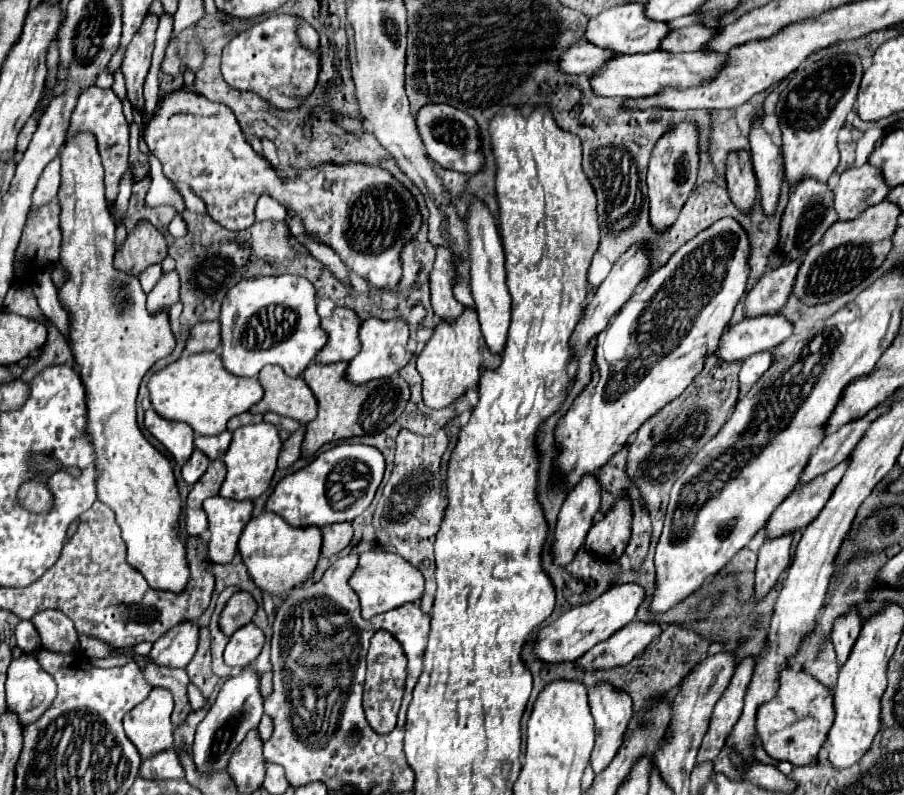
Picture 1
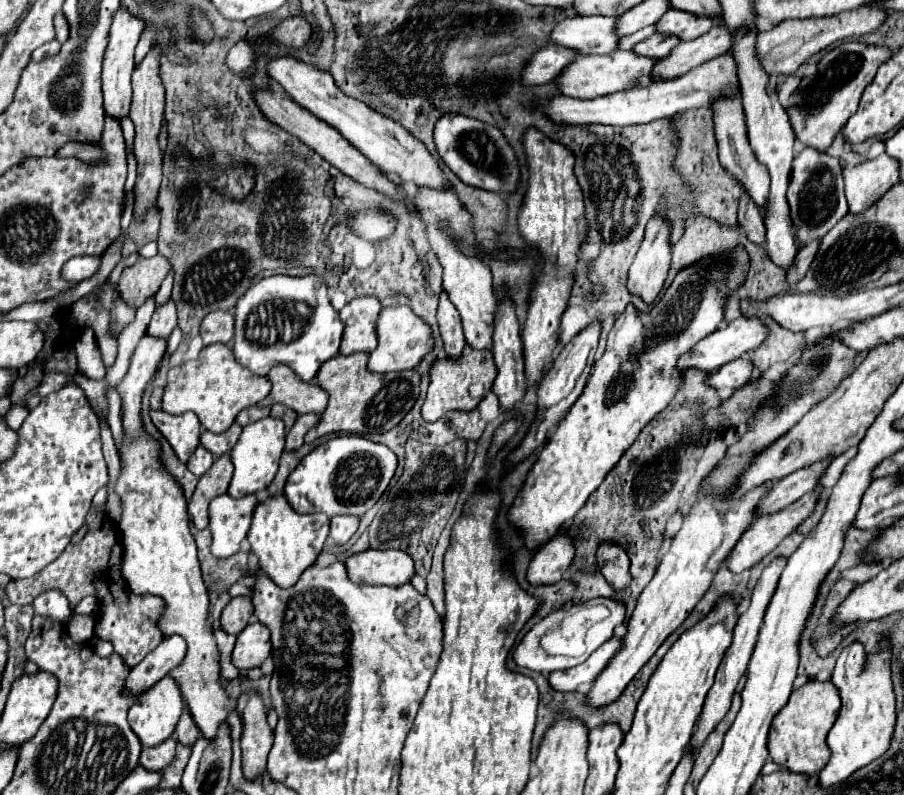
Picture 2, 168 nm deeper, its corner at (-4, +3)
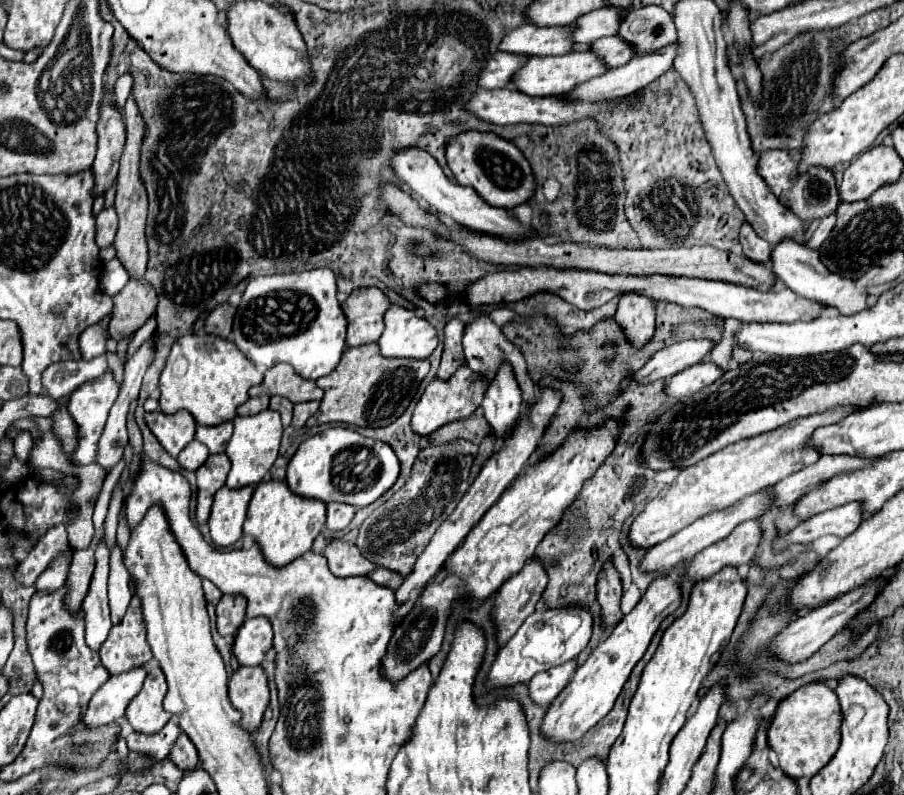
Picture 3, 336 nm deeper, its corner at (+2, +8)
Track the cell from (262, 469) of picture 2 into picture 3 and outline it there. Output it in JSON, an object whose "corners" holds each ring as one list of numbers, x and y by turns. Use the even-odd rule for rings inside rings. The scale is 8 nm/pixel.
{"corners":[[262,410,254,416,236,416,234,418,234,434,226,446,226,454,232,462,232,470,228,474,228,488,242,488,242,486,256,486,266,472,272,468,274,460,278,458,278,446,282,438,282,422,280,414,274,410]]}

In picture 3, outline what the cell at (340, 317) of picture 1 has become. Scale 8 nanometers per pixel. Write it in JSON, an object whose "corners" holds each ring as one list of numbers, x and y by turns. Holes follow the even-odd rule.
{"corners":[[358,288,344,302,342,310,348,320,346,346,378,342,384,330,384,312,390,308,388,296,378,288]]}

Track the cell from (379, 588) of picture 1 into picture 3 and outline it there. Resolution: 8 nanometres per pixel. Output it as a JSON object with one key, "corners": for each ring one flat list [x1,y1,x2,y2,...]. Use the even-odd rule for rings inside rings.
{"corners":[[334,540,326,546,324,556,328,558,328,566,338,576,364,576,378,568,378,564,366,560,354,544,346,544,342,540]]}

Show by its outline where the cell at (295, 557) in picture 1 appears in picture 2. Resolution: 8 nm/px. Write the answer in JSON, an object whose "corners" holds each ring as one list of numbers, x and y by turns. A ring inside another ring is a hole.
{"corners":[[276,495,258,503,248,533,248,541,252,545,252,551,258,555,264,573,276,585,292,587,304,573,304,569,308,569,316,561,328,537,328,529,330,529,330,519,324,517,322,513,298,515,288,503,286,495]]}

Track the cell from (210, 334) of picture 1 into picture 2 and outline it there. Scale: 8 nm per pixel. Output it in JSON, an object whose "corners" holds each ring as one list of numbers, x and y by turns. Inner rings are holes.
{"corners":[[234,311,208,313,202,321,200,337,204,345,228,343,234,337]]}

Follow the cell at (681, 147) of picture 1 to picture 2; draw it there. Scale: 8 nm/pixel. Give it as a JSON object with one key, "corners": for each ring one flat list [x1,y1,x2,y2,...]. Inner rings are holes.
{"corners":[[656,215,648,227,642,247,630,267,630,277,626,289,630,295,640,297,646,305,652,305,658,293,664,287,668,269,670,269,670,241,668,241,668,225,666,221]]}

